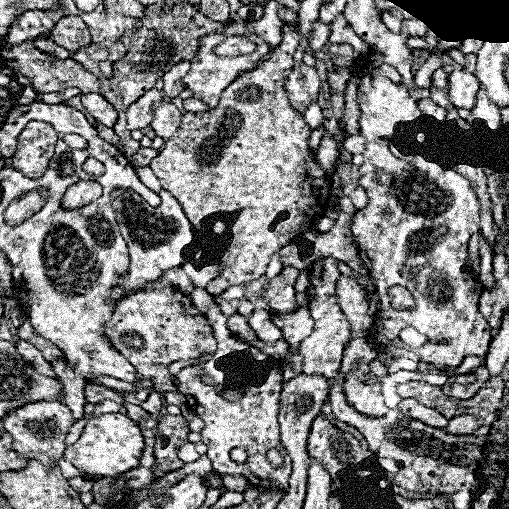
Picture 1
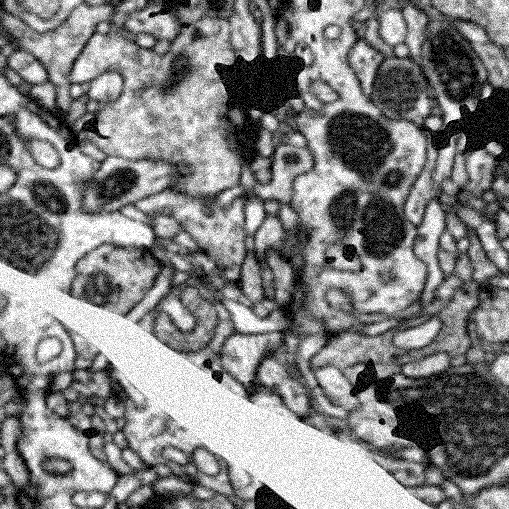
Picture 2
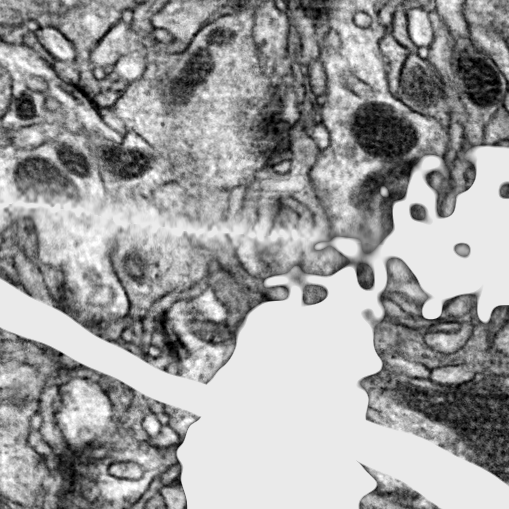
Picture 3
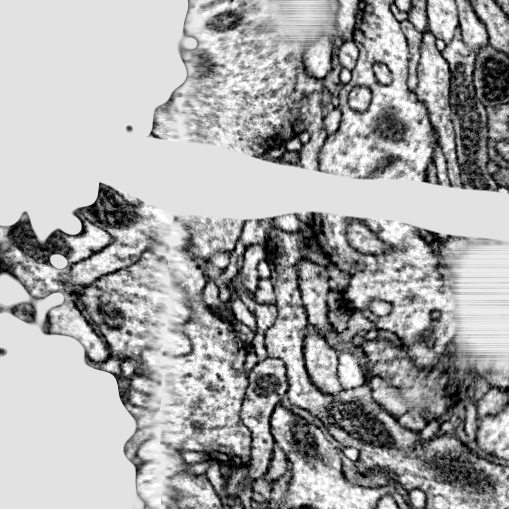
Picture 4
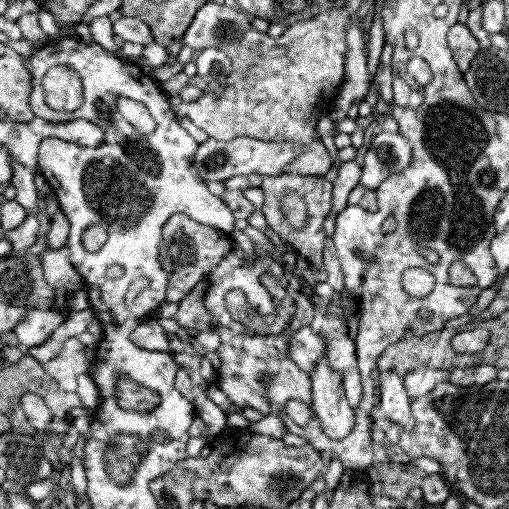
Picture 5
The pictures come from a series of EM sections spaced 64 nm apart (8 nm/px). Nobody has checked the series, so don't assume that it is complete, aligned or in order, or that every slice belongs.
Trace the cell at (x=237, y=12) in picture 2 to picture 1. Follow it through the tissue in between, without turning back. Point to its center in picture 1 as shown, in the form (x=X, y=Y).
(x=303, y=84)

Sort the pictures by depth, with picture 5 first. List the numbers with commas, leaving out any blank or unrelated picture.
5, 2, 3, 1, 4

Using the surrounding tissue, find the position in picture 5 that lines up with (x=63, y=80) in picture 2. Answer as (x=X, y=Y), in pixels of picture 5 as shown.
(x=172, y=46)

